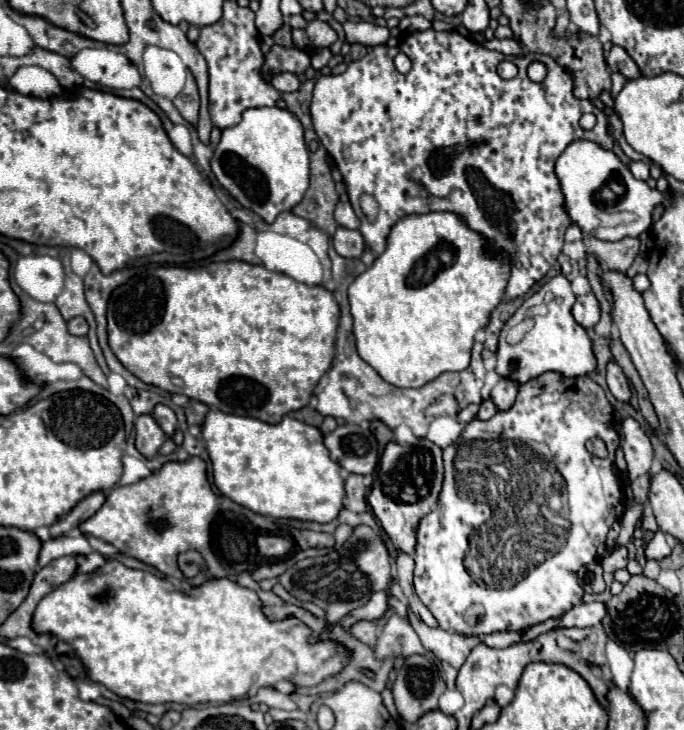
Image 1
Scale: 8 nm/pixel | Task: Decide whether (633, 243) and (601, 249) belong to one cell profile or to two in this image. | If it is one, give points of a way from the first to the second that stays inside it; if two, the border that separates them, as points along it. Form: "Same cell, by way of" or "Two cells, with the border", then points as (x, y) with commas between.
Same cell, by way of (617, 247)

